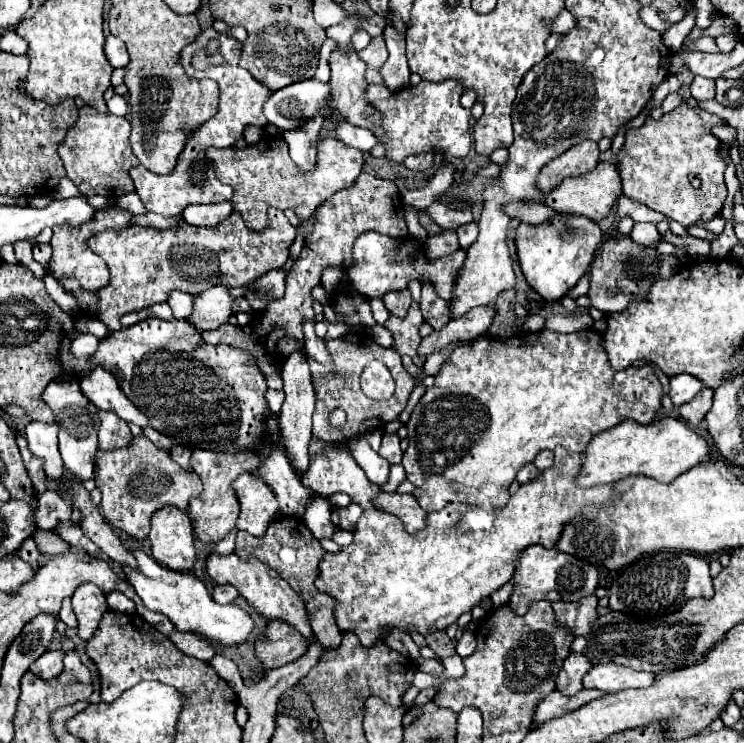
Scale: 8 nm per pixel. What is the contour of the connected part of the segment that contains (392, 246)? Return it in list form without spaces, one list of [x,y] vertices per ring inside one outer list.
[[[364,233],[354,241],[352,249],[352,265],[346,269],[352,285],[366,297],[382,299],[388,291],[402,291],[408,287],[412,279],[424,283],[430,283],[436,289],[436,295],[442,299],[452,297],[452,285],[458,275],[458,269],[464,263],[464,253],[450,253],[440,259],[428,261],[424,247],[418,239],[406,237],[406,239],[394,239],[382,233]]]

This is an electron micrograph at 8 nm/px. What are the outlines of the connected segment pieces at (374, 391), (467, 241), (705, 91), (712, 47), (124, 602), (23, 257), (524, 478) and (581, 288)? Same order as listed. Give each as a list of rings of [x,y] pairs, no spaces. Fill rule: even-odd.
[[[370,361],[364,367],[364,373],[360,377],[360,385],[362,385],[362,391],[366,393],[366,397],[376,399],[376,401],[388,399],[394,393],[392,375],[388,373],[388,369],[380,361]]]
[[[474,221],[466,223],[456,233],[458,233],[458,239],[460,239],[460,247],[468,249],[476,241],[476,237],[478,237],[478,225]]]
[[[694,77],[692,85],[690,85],[690,93],[696,101],[708,101],[714,99],[714,81],[712,79],[704,79],[704,77]]]
[[[709,36],[702,37],[702,39],[698,39],[698,41],[690,43],[690,45],[684,45],[682,49],[684,49],[684,51],[688,51],[688,49],[700,49],[700,51],[712,51],[712,53],[720,53],[720,49],[718,49],[716,41]]]
[[[112,591],[108,595],[108,607],[112,611],[118,611],[118,613],[134,613],[136,611],[136,605],[132,599],[128,599],[126,595],[118,593],[118,591]]]
[[[21,240],[14,244],[17,260],[30,269],[36,278],[43,279],[47,270],[37,263],[32,255],[32,245],[27,240]]]
[[[528,463],[528,465],[522,465],[522,469],[520,469],[520,473],[516,475],[516,479],[520,481],[520,483],[528,483],[530,479],[534,479],[534,477],[538,477],[538,469],[536,469],[536,465],[534,463]]]
[[[586,275],[586,277],[582,277],[582,279],[576,283],[576,287],[574,287],[574,289],[570,289],[570,291],[566,293],[566,297],[578,299],[580,295],[586,295],[586,293],[588,293],[588,285],[590,285],[590,277]]]

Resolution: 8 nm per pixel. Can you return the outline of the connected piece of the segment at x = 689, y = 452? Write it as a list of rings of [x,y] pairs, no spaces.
[[[662,419],[658,423],[650,425],[638,425],[636,421],[624,421],[622,425],[616,425],[614,429],[608,429],[604,433],[598,433],[592,437],[584,451],[582,469],[578,475],[580,487],[592,487],[592,485],[604,485],[614,483],[630,475],[644,475],[652,477],[660,483],[670,483],[684,471],[692,469],[694,465],[708,461],[710,449],[708,443],[680,419]]]

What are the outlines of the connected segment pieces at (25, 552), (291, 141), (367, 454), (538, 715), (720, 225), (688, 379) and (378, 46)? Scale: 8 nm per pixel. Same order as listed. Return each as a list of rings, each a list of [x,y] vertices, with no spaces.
[[[28,537],[28,541],[24,541],[24,545],[18,549],[18,555],[21,559],[26,559],[34,565],[34,569],[38,569],[38,557],[40,557],[40,551],[36,549],[36,543],[32,541],[32,537]]]
[[[316,113],[316,117],[312,117],[312,121],[306,121],[304,125],[300,125],[300,129],[282,131],[282,137],[286,139],[286,143],[290,147],[292,161],[304,171],[312,169],[316,163],[316,141],[320,137],[322,123],[324,123],[324,117],[320,117],[320,113]]]
[[[364,435],[360,437],[354,437],[352,441],[348,441],[348,447],[356,459],[356,463],[364,469],[366,477],[372,481],[372,483],[386,483],[388,481],[388,469],[390,469],[390,463],[380,457],[376,451],[370,449],[368,441]]]
[[[582,689],[580,693],[576,693],[576,695],[572,695],[570,699],[568,697],[564,697],[560,691],[552,691],[548,697],[544,697],[544,701],[540,701],[540,705],[536,707],[536,713],[534,713],[534,723],[546,723],[546,721],[550,721],[552,717],[560,717],[560,715],[564,715],[564,713],[568,713],[568,711],[574,711],[574,709],[578,709],[578,707],[582,707],[584,703],[588,703],[588,701],[592,701],[592,699],[598,699],[598,697],[602,697],[602,695],[606,695],[606,693],[602,693],[602,691],[596,691],[596,689]]]
[[[720,215],[720,216],[716,216],[712,221],[708,222],[708,223],[704,223],[704,222],[696,222],[691,226],[699,226],[699,227],[704,227],[705,229],[708,229],[709,231],[714,231],[714,233],[716,234],[720,234],[723,229],[726,226],[727,221]]]
[[[688,373],[676,375],[676,377],[670,379],[670,399],[672,399],[672,403],[676,407],[684,405],[684,403],[692,401],[704,387],[706,385],[700,379],[696,379],[696,377],[688,375]]]
[[[372,37],[370,45],[366,49],[362,49],[362,51],[358,51],[358,55],[366,63],[364,79],[368,83],[380,83],[380,85],[384,85],[384,79],[380,75],[380,69],[382,69],[382,65],[388,59],[388,49],[386,49],[384,39],[382,37]]]

